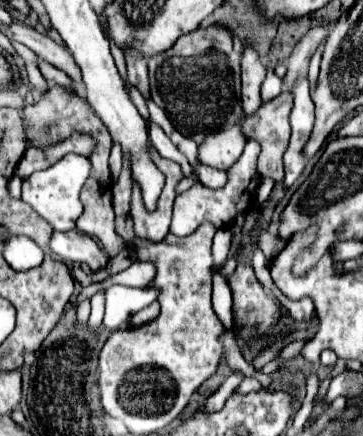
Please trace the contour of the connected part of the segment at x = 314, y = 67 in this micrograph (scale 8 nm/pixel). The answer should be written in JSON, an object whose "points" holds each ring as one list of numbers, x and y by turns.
{"points":[[319,46,317,48,317,52,313,54,313,58,311,58,311,64,309,64,309,84,311,84,311,88,317,84,317,76,319,76,319,58,321,58,321,52,323,52,323,48]]}

